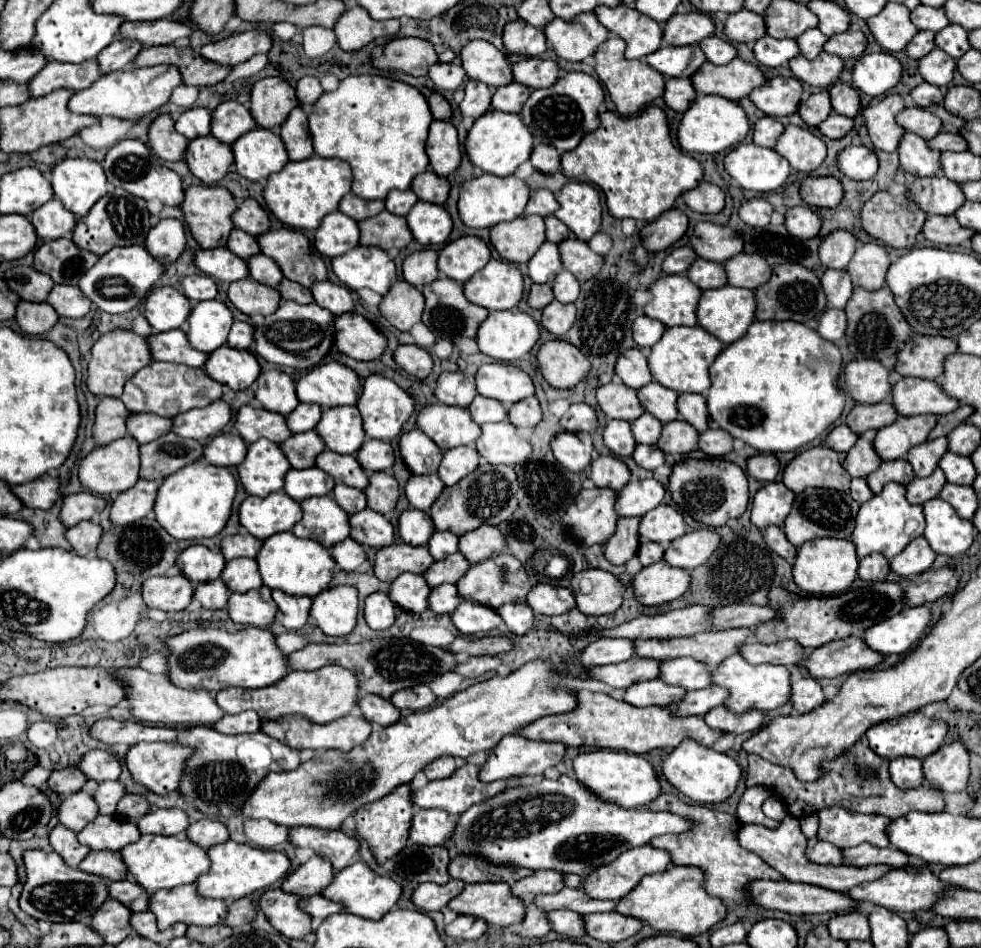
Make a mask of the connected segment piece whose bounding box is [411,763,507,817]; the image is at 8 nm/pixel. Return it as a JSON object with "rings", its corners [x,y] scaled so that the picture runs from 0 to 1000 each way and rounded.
{"rings":[[[476,805],[466,811],[456,822],[437,824],[433,830],[419,834],[419,845],[427,853],[452,853],[458,860],[470,860],[482,847],[490,847],[507,836],[511,836],[517,828],[515,824],[490,826],[486,822],[488,807]]]}

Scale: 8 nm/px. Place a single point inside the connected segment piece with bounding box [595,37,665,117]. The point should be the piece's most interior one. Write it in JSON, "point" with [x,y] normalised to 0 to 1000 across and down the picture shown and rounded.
{"point":[644,89]}

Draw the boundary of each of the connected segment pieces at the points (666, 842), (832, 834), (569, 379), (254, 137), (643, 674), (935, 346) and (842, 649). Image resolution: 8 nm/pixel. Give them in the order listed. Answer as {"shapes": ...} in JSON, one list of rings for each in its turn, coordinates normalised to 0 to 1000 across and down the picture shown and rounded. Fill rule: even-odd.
{"shapes":[[[[674,836],[670,845],[662,847],[662,853],[666,855],[684,855],[690,860],[698,860],[698,864],[708,866],[706,872],[702,872],[698,879],[684,881],[684,883],[670,883],[664,887],[670,896],[678,896],[684,902],[686,912],[706,912],[713,915],[719,923],[717,936],[725,946],[733,948],[747,948],[749,953],[761,955],[761,946],[757,942],[757,936],[768,927],[798,927],[796,921],[792,921],[786,912],[776,908],[770,900],[764,900],[755,891],[751,891],[751,883],[747,881],[747,860],[727,855],[715,849],[700,849],[692,845],[688,839]]],[[[859,851],[839,853],[833,858],[833,862],[835,862],[833,885],[845,887],[855,896],[874,893],[878,889],[888,889],[892,893],[906,891],[902,874],[908,868],[908,864],[904,862],[865,858]]],[[[560,360],[547,372],[549,389],[556,402],[566,410],[586,408],[596,393],[600,393],[600,379],[586,366],[576,360]]],[[[260,134],[246,142],[235,157],[242,182],[254,191],[268,191],[295,172],[286,145],[268,134]]],[[[643,693],[641,697],[627,699],[627,701],[613,701],[604,704],[598,708],[604,716],[629,725],[629,727],[639,727],[645,720],[651,718],[664,718],[670,716],[672,710],[672,697],[668,695],[653,695],[653,693]]],[[[935,353],[914,374],[912,391],[920,398],[955,400],[961,396],[961,383],[976,370],[976,362],[965,355]]],[[[863,672],[823,687],[819,704],[827,714],[839,716],[890,706],[894,699],[898,699],[898,695],[900,691],[886,685],[878,672]]]]}

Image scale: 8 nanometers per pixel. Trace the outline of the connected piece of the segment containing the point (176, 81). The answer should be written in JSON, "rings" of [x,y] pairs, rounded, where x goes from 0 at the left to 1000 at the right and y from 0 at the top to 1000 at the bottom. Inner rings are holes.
{"rings":[[[160,69],[160,71],[144,71],[144,73],[123,73],[115,75],[111,79],[101,81],[91,94],[85,94],[83,98],[74,98],[68,113],[74,119],[87,119],[97,123],[121,123],[127,128],[142,128],[150,119],[162,115],[168,111],[174,102],[174,96],[185,90],[182,73],[176,69]]]}

